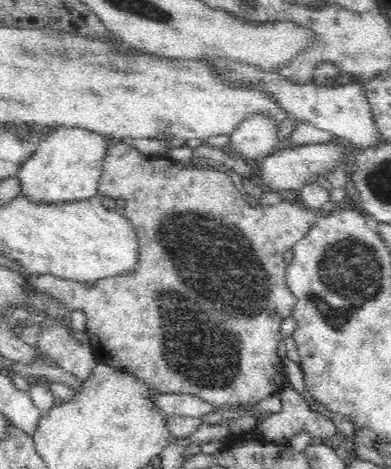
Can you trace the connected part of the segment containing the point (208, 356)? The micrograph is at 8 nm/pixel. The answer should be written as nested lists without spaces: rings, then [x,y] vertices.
[[[117,140],[107,143],[107,149],[98,196],[107,196],[114,200],[122,198],[126,201],[126,207],[121,213],[125,214],[131,221],[139,239],[139,263],[135,265],[135,271],[127,273],[127,275],[119,275],[119,277],[105,277],[93,285],[84,281],[79,283],[79,281],[71,281],[71,279],[61,279],[51,274],[35,274],[27,279],[26,285],[34,288],[37,292],[45,292],[45,294],[57,298],[67,307],[69,314],[78,310],[83,311],[86,315],[85,332],[88,335],[89,345],[92,347],[97,363],[126,369],[147,384],[150,389],[155,389],[161,393],[189,393],[211,403],[216,408],[233,406],[234,404],[251,406],[263,401],[265,397],[269,397],[273,393],[280,393],[286,381],[286,369],[282,357],[277,354],[277,345],[279,345],[279,341],[284,339],[279,329],[279,323],[293,313],[295,303],[297,303],[297,298],[293,296],[287,285],[286,269],[288,264],[283,258],[283,253],[289,251],[305,238],[322,212],[287,201],[283,201],[277,206],[257,205],[250,207],[233,184],[232,175],[228,172],[215,171],[215,169],[203,165],[191,165],[189,168],[185,162],[175,163],[169,158],[164,159],[155,155],[146,156],[135,146],[131,146],[127,142],[117,142]]]

